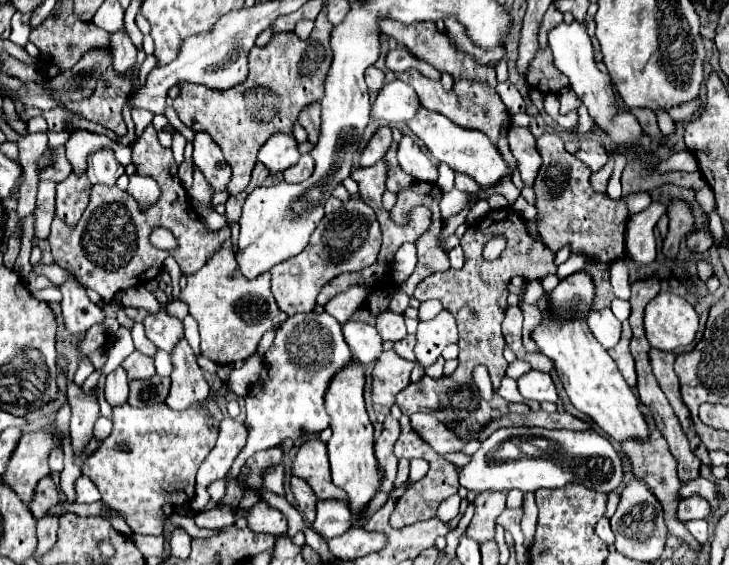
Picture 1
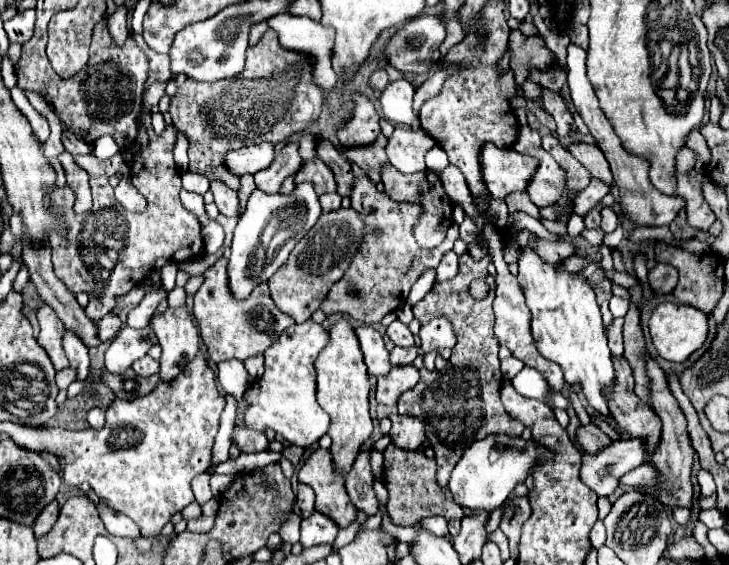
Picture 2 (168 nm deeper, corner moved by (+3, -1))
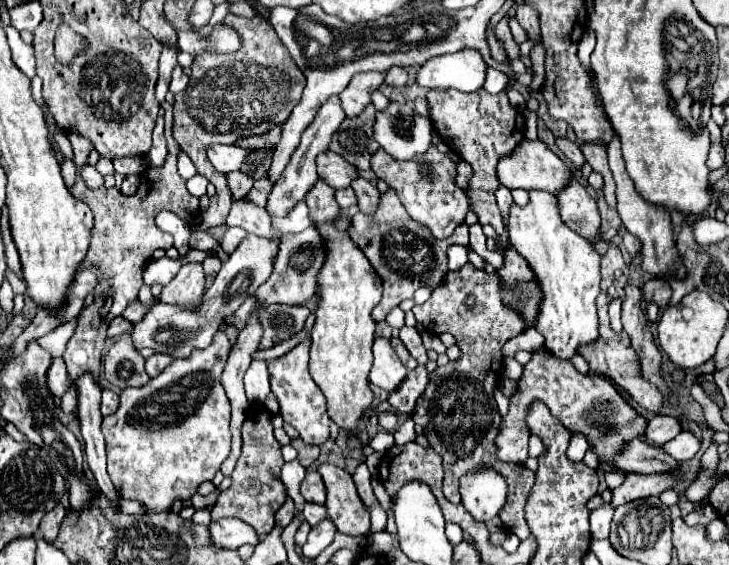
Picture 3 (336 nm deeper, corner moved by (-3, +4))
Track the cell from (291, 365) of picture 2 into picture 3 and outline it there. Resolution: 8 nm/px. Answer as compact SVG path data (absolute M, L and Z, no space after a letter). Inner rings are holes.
M303 339L297 347L293 347L289 353L267 361L269 369L269 381L271 381L271 391L279 399L279 413L285 419L285 423L293 425L301 439L309 445L323 445L329 439L329 425L331 419L327 415L327 401L323 391L317 387L309 373L309 339Z

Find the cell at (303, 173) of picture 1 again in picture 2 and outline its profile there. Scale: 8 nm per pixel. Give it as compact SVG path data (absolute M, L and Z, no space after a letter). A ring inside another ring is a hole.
M307 160L301 170L295 174L295 182L313 182L317 194L325 192L337 192L337 184L333 178L333 172L319 160Z

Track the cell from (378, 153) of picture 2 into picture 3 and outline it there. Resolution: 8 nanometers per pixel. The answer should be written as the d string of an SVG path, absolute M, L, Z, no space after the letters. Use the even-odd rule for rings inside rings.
M367 105L361 115L345 117L329 143L331 151L343 155L361 171L371 169L369 159L379 149L379 143L373 139L373 119L375 107Z

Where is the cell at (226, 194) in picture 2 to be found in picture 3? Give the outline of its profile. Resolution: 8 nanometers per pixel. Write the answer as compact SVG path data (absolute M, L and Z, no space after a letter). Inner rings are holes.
M245 199L233 201L225 225L241 227L247 233L267 237L267 239L275 239L281 235L279 231L273 231L273 223L271 223L271 217L267 215L267 211L261 207L253 207L253 203L249 205Z

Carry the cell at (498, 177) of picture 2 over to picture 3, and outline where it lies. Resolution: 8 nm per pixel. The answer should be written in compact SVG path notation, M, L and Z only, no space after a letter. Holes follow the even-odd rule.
M539 139L535 141L523 141L515 151L513 155L501 159L499 167L499 181L509 187L509 189L539 189L539 191L549 191L549 193L559 193L563 191L571 179L573 179L573 171L569 169L569 165L559 157L555 155L547 145L543 145Z

